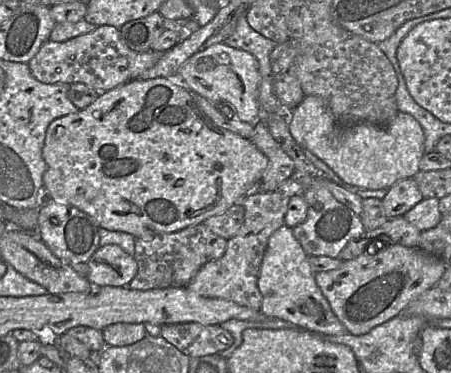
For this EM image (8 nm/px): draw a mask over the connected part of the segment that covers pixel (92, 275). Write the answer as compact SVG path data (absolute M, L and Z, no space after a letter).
M117 244L100 246L87 264L87 279L94 287L126 287L138 272L134 256Z

